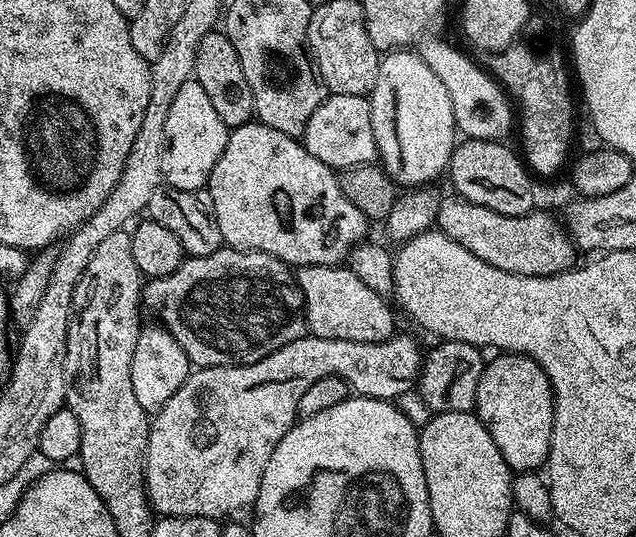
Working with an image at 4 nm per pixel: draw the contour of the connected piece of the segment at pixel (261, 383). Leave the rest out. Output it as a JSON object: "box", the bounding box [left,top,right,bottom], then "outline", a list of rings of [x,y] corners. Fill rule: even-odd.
{"box":[144,333,422,520],"outline":[[[311,333],[305,334],[304,338],[298,341],[290,341],[290,345],[282,345],[274,353],[262,357],[262,361],[253,363],[241,363],[234,367],[202,367],[193,370],[183,385],[162,405],[162,409],[155,412],[148,429],[148,444],[144,454],[144,488],[148,494],[148,503],[152,506],[153,512],[157,516],[167,517],[169,515],[193,515],[194,517],[206,517],[207,519],[223,520],[225,517],[232,517],[235,511],[240,511],[243,507],[251,508],[258,497],[258,489],[262,485],[262,473],[266,473],[266,465],[270,465],[270,453],[278,449],[278,441],[286,437],[286,433],[291,427],[295,427],[298,422],[296,410],[298,401],[302,401],[302,393],[314,385],[314,381],[322,381],[322,377],[338,377],[348,383],[349,388],[357,396],[365,399],[386,399],[395,401],[398,396],[407,391],[413,390],[417,386],[420,378],[420,369],[422,366],[422,347],[415,343],[408,335],[394,333],[388,339],[382,341],[346,341],[345,339],[327,339],[318,337]]]}

